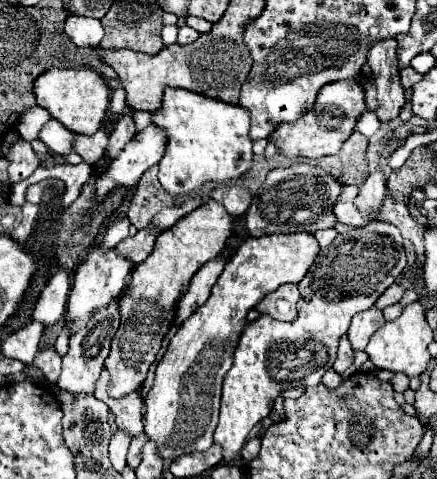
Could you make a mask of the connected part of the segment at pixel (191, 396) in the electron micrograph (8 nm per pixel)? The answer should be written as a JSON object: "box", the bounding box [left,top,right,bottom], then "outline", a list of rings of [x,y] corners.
{"box":[144,234,320,458],"outline":[[[270,234],[262,238],[246,238],[236,254],[224,266],[212,294],[170,340],[164,358],[154,372],[154,384],[146,398],[144,432],[156,442],[162,458],[178,458],[194,450],[202,452],[212,446],[212,434],[218,424],[220,388],[232,366],[232,354],[246,326],[246,314],[268,292],[286,282],[298,284],[320,252],[314,234]]]}

